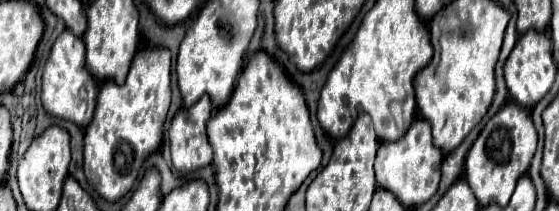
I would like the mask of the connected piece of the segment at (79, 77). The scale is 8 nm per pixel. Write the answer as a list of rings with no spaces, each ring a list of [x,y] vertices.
[[[65,29],[57,37],[57,41],[53,43],[51,55],[49,55],[45,69],[43,69],[41,101],[43,101],[45,111],[53,117],[71,121],[77,127],[85,129],[89,125],[89,121],[93,119],[93,109],[95,109],[95,103],[97,103],[97,89],[99,89],[99,85],[85,65],[85,43],[83,43],[83,39],[75,37],[69,29]]]

